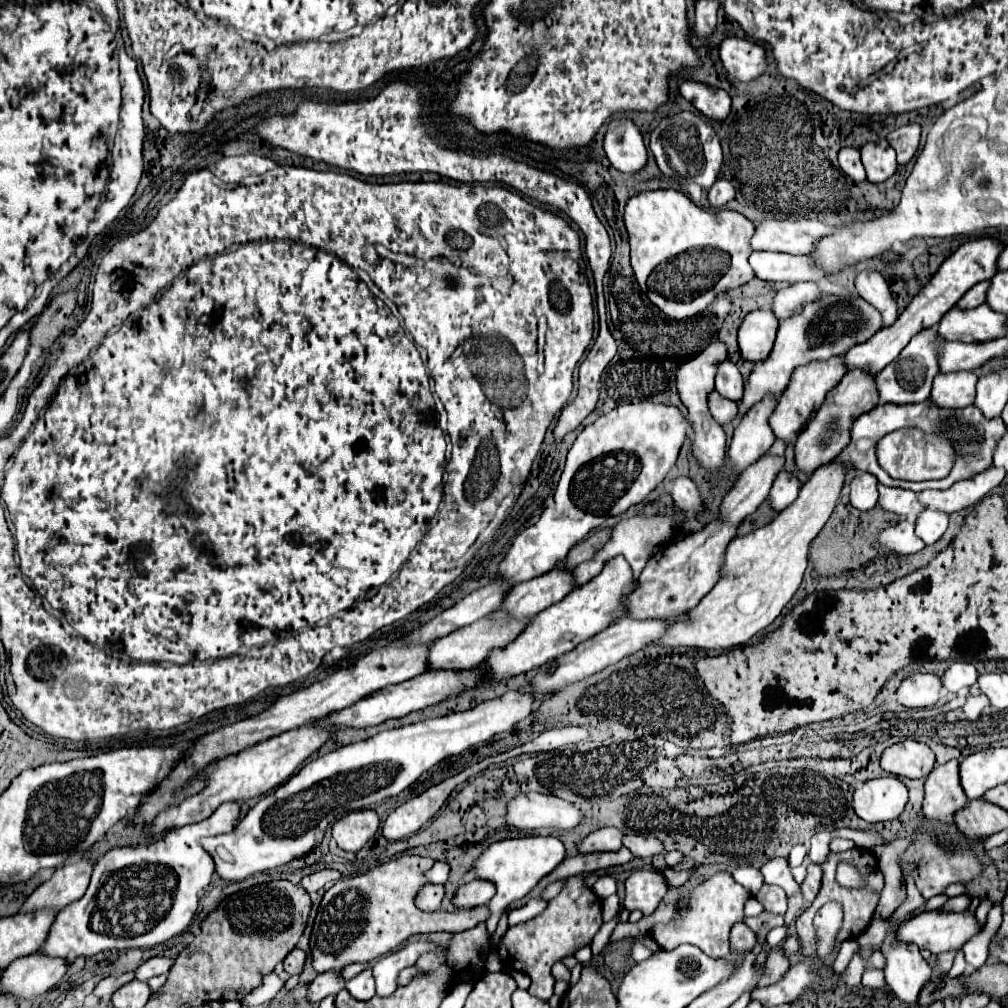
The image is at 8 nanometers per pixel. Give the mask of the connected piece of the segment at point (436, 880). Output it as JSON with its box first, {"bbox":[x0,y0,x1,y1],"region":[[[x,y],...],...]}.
{"bbox":[426,862,450,884],"region":[[[436,862],[428,872],[426,872],[427,880],[432,884],[445,884],[449,879],[450,866],[444,862]]]}

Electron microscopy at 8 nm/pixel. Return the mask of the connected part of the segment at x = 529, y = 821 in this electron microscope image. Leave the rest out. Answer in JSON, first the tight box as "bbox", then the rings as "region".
{"bbox":[506,794,582,830],"region":[[[520,794],[508,804],[506,822],[520,830],[538,830],[538,828],[560,828],[572,830],[582,824],[582,812],[552,794]]]}

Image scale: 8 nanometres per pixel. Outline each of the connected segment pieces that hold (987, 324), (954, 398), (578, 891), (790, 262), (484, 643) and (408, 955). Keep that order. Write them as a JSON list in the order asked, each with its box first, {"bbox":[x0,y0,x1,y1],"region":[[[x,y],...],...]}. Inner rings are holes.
[{"bbox":[936,304,1006,340],"region":[[[982,304],[974,310],[962,310],[960,306],[954,306],[952,314],[946,314],[936,330],[944,340],[994,340],[1004,336],[1004,320],[1006,316],[994,312],[988,304]]]},{"bbox":[930,372,978,408],"region":[[[950,372],[934,378],[930,400],[938,408],[966,408],[976,396],[978,376],[974,372]]]},{"bbox":[498,876,600,1000],"region":[[[570,876],[564,882],[564,888],[556,898],[552,898],[546,906],[546,910],[524,922],[508,928],[504,934],[498,954],[502,962],[508,962],[508,968],[520,970],[530,976],[532,984],[528,988],[530,996],[536,996],[540,1000],[548,1000],[554,994],[554,976],[550,974],[550,968],[556,960],[562,960],[570,954],[574,954],[580,946],[588,944],[594,934],[598,932],[600,924],[600,900],[598,896],[584,884],[582,876]]]},{"bbox":[750,252,824,282],"region":[[[758,252],[750,254],[750,266],[756,278],[766,282],[804,282],[804,280],[818,280],[824,276],[820,268],[814,266],[814,260],[808,256],[792,256],[780,252]]]},{"bbox":[426,616,526,670],"region":[[[488,616],[470,624],[470,626],[464,626],[452,634],[448,634],[444,640],[436,640],[430,650],[428,650],[428,656],[426,656],[426,662],[428,662],[428,670],[468,670],[468,668],[474,668],[476,664],[480,664],[480,660],[484,660],[484,656],[488,656],[488,652],[492,648],[502,648],[504,644],[508,644],[508,640],[512,640],[512,636],[516,636],[516,632],[520,632],[520,628],[526,624],[520,622],[520,624],[498,624],[496,628],[492,628],[492,624],[488,624]]]},{"bbox":[374,942,426,996],"region":[[[410,942],[402,950],[396,950],[388,956],[382,956],[376,966],[374,966],[374,976],[376,976],[376,994],[378,996],[390,996],[398,986],[396,978],[398,972],[406,966],[412,966],[416,958],[426,950],[422,942]]]}]

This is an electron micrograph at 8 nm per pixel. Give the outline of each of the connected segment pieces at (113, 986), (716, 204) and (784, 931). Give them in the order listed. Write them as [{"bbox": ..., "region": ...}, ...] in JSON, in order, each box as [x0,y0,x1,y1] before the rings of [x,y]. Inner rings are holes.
[{"bbox":[94,972,134,998],"region":[[[126,972],[126,974],[120,974],[116,978],[108,976],[108,978],[104,978],[104,980],[98,982],[98,986],[94,988],[94,994],[98,998],[110,998],[118,988],[122,988],[124,984],[128,984],[132,980],[134,980],[134,972]]]},{"bbox":[708,178,734,208],"region":[[[718,178],[712,184],[712,188],[708,190],[708,200],[710,200],[712,208],[722,208],[732,198],[734,198],[734,186],[728,180],[724,180],[724,178]]]},{"bbox":[766,926,788,948],"region":[[[780,926],[780,928],[774,928],[774,930],[768,934],[766,942],[774,948],[774,946],[780,946],[780,944],[786,940],[786,936],[788,936],[788,928],[786,928],[786,926]]]}]

